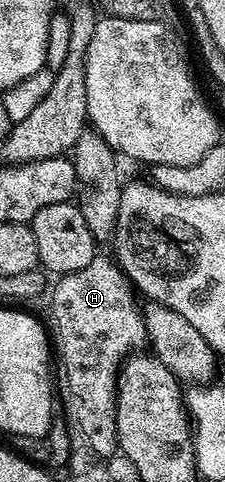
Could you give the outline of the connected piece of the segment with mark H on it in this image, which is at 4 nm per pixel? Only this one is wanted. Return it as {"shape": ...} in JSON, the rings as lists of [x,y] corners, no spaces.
{"shape":[[[97,255],[93,261],[86,263],[86,267],[82,267],[82,271],[74,271],[73,273],[63,274],[59,278],[60,281],[56,286],[51,286],[50,297],[52,293],[52,302],[48,305],[48,317],[52,320],[52,329],[50,325],[50,341],[56,349],[60,352],[60,365],[64,368],[64,395],[62,395],[63,414],[67,418],[69,425],[78,427],[78,431],[83,431],[84,437],[88,438],[90,447],[94,447],[97,458],[107,459],[119,450],[118,443],[118,427],[116,426],[116,383],[120,376],[120,366],[133,356],[137,351],[143,350],[148,345],[148,332],[146,331],[146,323],[144,322],[144,314],[142,312],[141,302],[136,302],[138,293],[130,284],[127,277],[118,268],[117,262],[111,256],[104,257],[104,255]]]}

